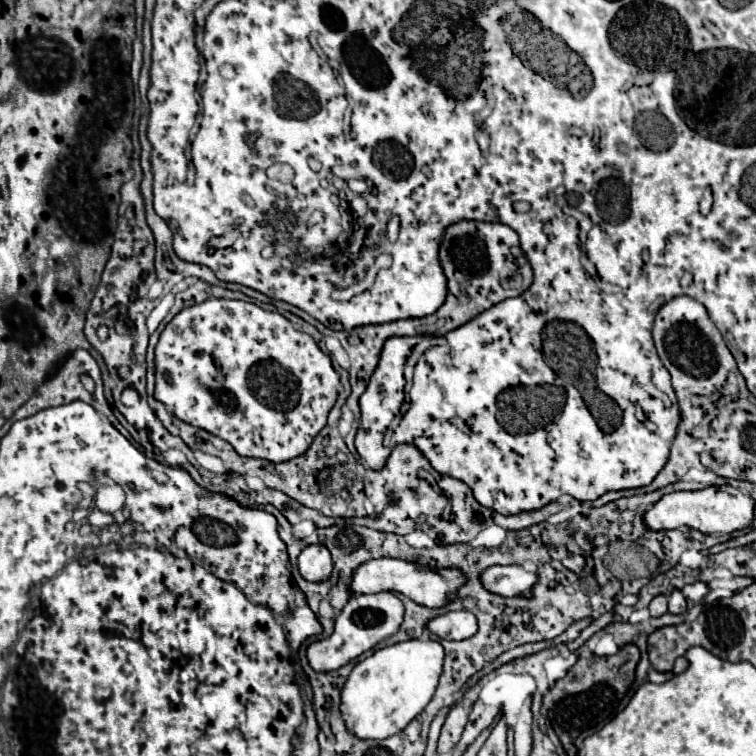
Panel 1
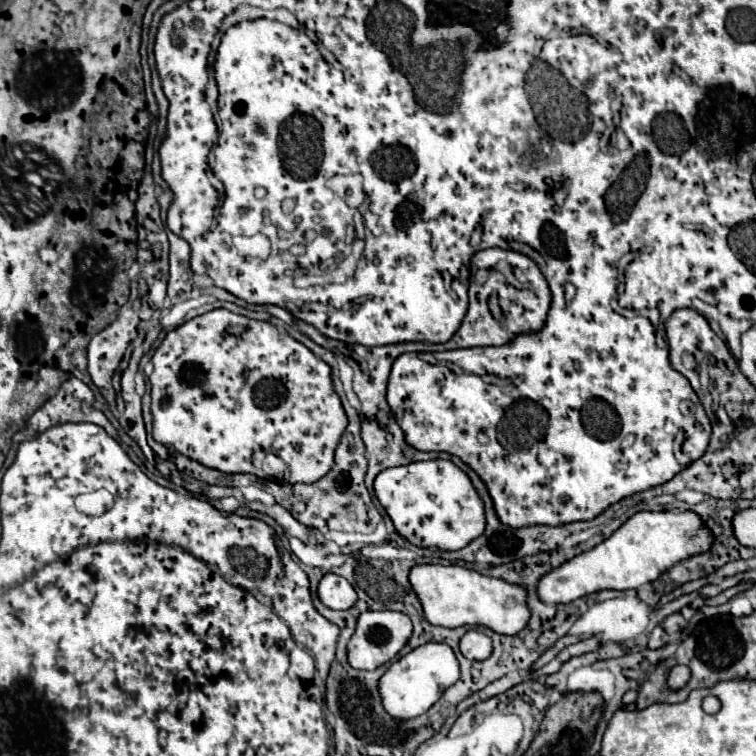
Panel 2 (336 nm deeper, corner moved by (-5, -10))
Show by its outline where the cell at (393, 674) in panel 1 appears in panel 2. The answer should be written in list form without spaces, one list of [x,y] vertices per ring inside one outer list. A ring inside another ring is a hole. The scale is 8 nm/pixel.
[[[429,642],[401,656],[379,680],[379,696],[385,712],[395,720],[411,720],[425,714],[443,692],[459,680],[459,662],[455,652],[443,642]]]

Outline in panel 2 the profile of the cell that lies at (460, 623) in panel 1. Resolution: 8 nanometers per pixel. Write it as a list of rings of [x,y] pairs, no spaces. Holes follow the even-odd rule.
[[[469,630],[461,642],[459,642],[459,648],[461,648],[461,654],[469,660],[485,660],[491,656],[491,638],[485,636],[483,632],[477,632],[477,630]]]

